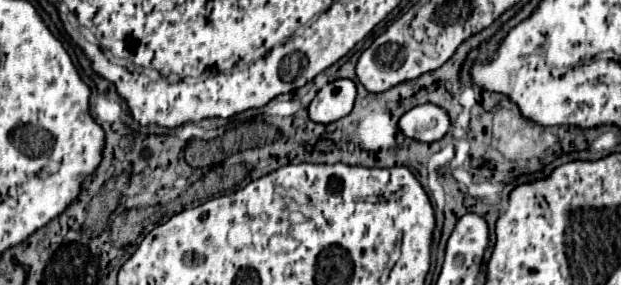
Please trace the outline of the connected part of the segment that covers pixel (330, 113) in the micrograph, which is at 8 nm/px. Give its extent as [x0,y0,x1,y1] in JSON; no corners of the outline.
[308,79,356,123]

